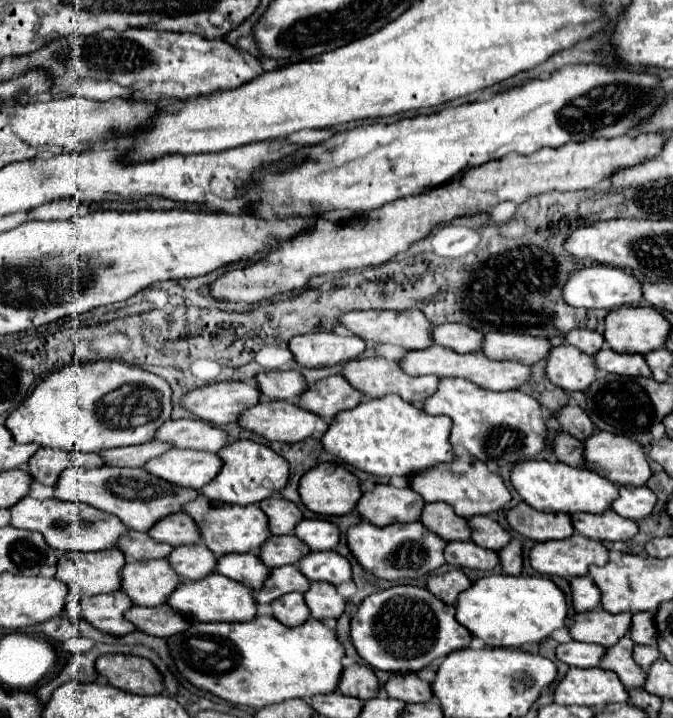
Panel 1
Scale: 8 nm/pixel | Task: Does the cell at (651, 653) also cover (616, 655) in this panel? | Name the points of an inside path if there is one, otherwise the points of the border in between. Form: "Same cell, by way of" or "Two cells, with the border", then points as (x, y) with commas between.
Two cells, with the border (634, 643), (633, 658), (635, 659), (635, 662), (639, 664), (639, 666), (643, 668), (643, 670), (646, 671)

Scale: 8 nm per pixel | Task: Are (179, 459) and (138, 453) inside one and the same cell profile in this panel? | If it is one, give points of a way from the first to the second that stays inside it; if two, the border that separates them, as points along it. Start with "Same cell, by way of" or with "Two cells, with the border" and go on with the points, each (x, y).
Two cells, with the border (145, 467), (145, 464), (147, 464), (149, 460), (152, 460), (157, 456), (162, 456), (165, 452), (171, 451), (171, 448), (174, 447)

